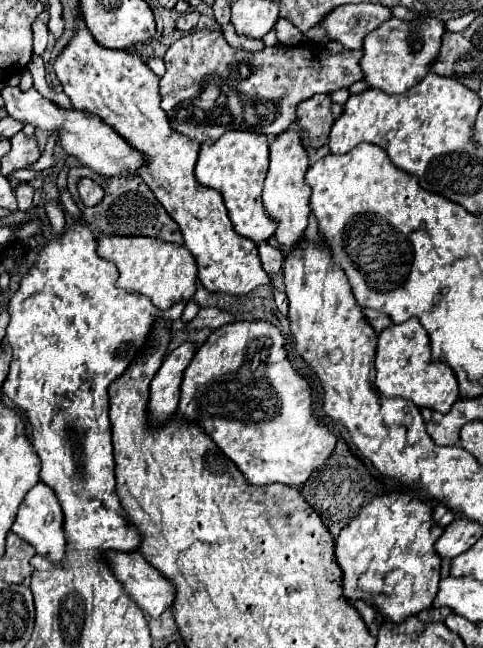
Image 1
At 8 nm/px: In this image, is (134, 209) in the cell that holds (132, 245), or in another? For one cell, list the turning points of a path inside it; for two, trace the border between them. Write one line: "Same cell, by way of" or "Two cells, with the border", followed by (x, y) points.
Two cells, with the border (97, 234), (122, 234), (125, 236), (143, 235), (148, 237), (157, 237), (166, 240), (167, 242), (172, 242), (176, 245), (184, 245)

